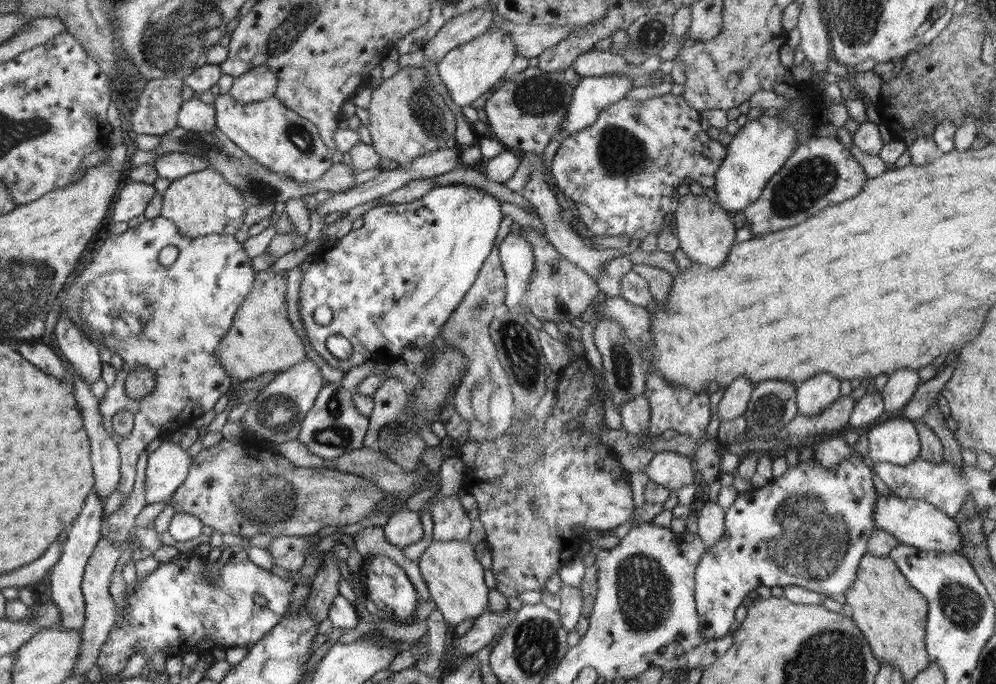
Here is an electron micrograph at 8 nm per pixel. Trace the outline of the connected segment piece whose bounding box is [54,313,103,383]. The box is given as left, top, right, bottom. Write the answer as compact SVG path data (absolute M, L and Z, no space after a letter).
M62 313L54 328L56 344L59 344L71 371L93 383L101 379L102 361L98 347L83 330L80 330L66 313Z

